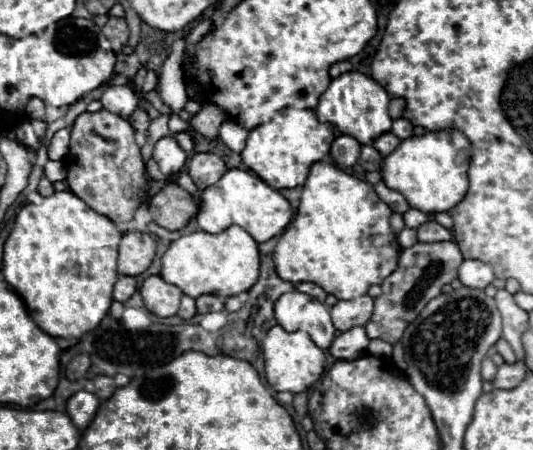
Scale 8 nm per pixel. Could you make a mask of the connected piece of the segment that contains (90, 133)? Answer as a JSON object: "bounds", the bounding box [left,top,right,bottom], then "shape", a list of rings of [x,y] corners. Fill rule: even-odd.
{"bounds":[64,110,148,222],"shape":[[[108,110],[100,112],[84,112],[76,118],[72,126],[70,138],[70,154],[64,158],[66,164],[66,184],[68,188],[82,198],[94,212],[108,216],[112,222],[130,222],[136,208],[146,200],[148,192],[148,176],[144,170],[144,160],[140,156],[140,148],[134,142],[134,130],[126,118],[120,118]]]}

